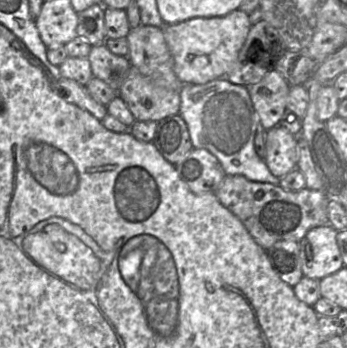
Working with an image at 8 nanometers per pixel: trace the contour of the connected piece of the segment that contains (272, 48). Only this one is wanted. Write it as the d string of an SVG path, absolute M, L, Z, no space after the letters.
M260 19L254 23L226 79L236 85L251 86L259 82L286 52L277 29Z

